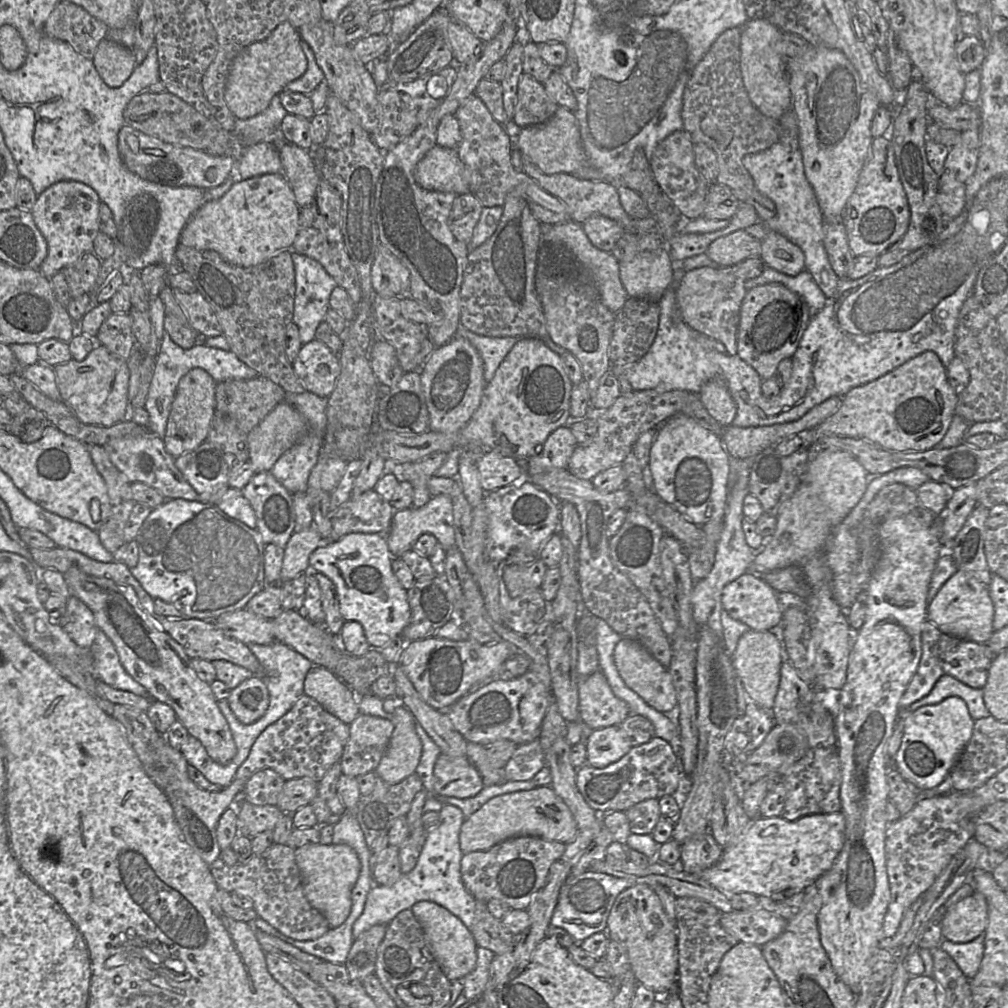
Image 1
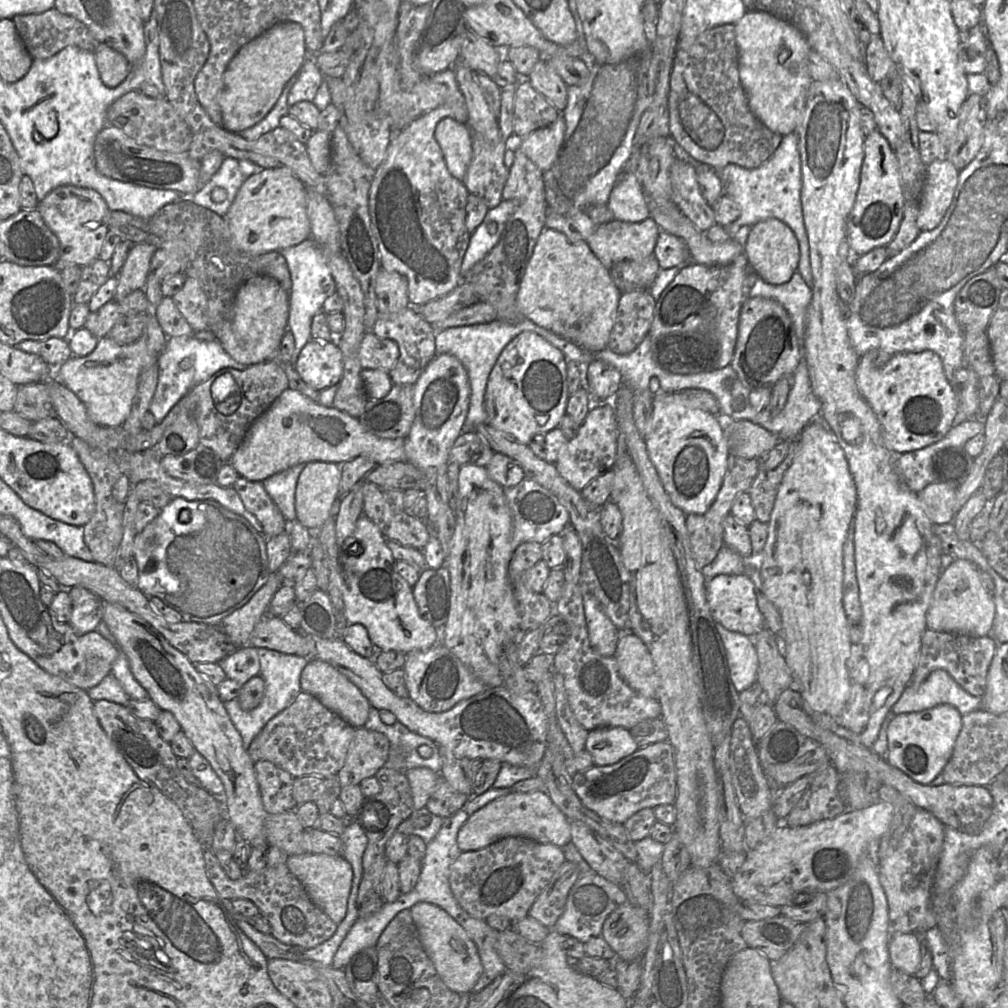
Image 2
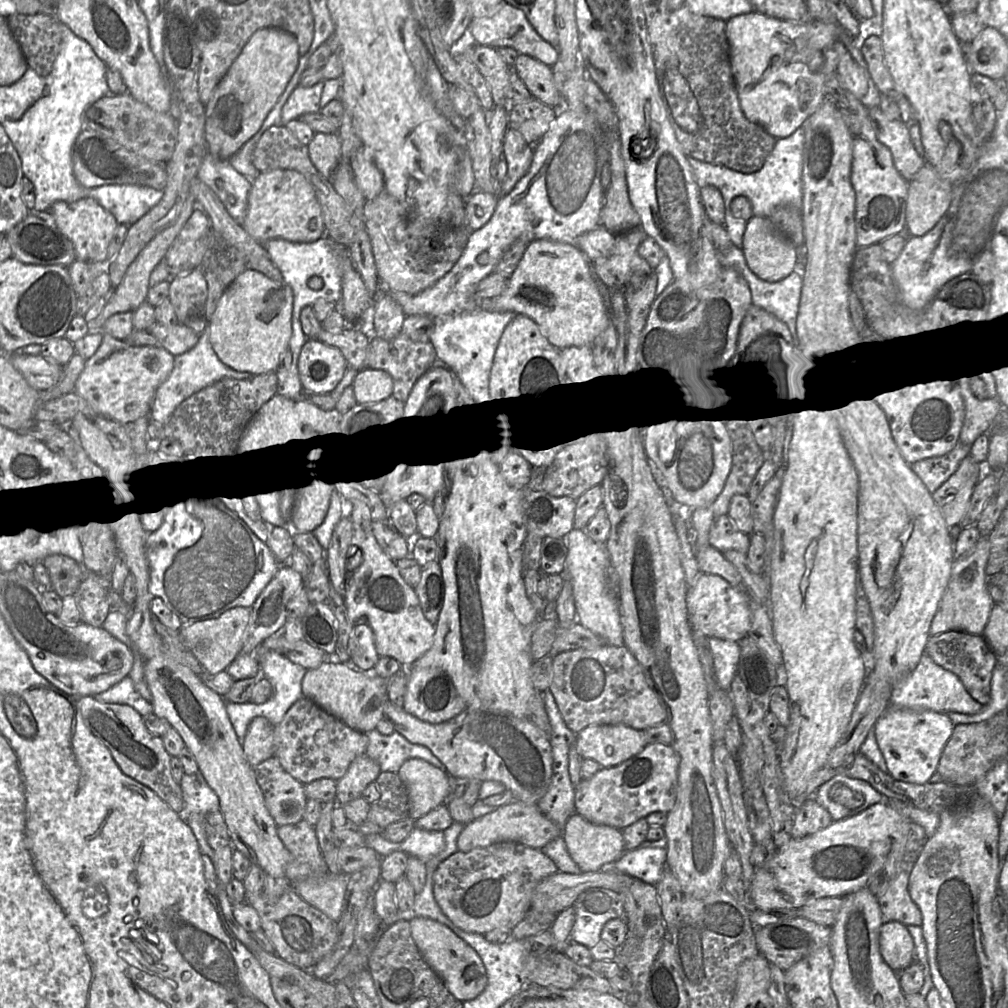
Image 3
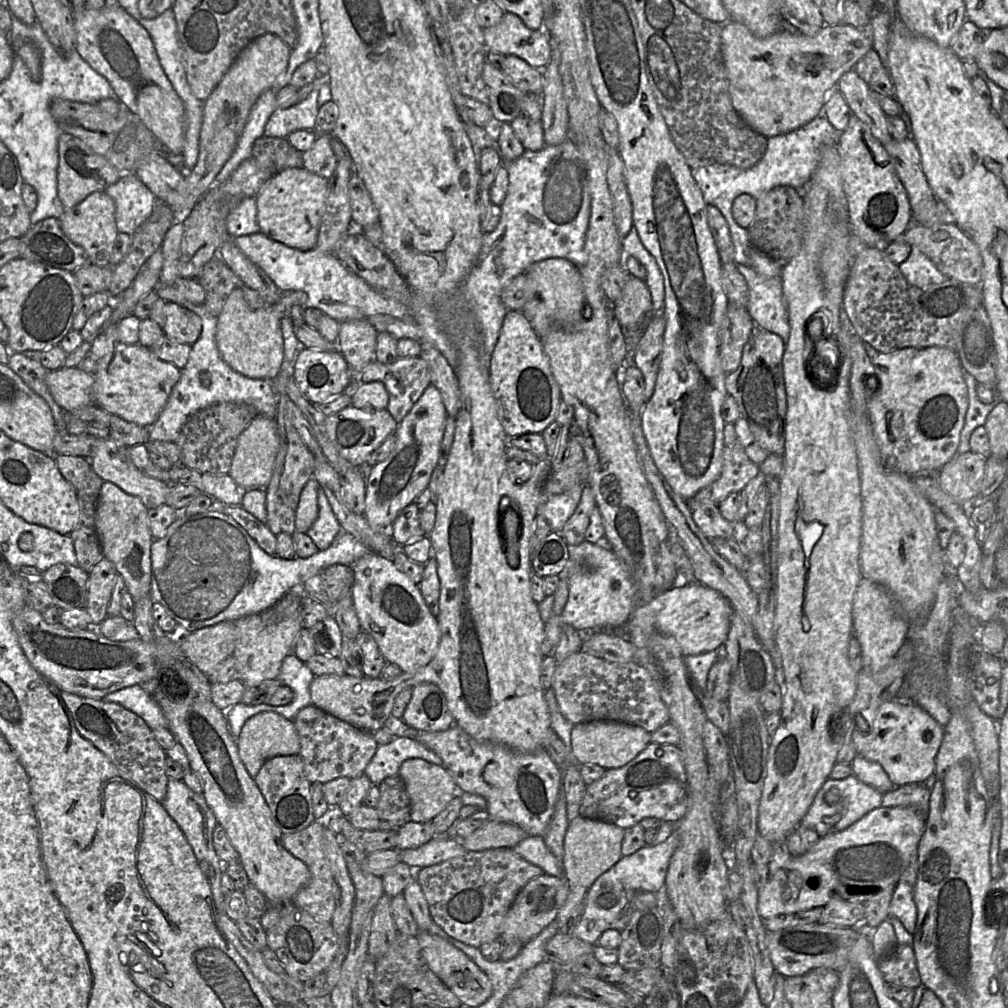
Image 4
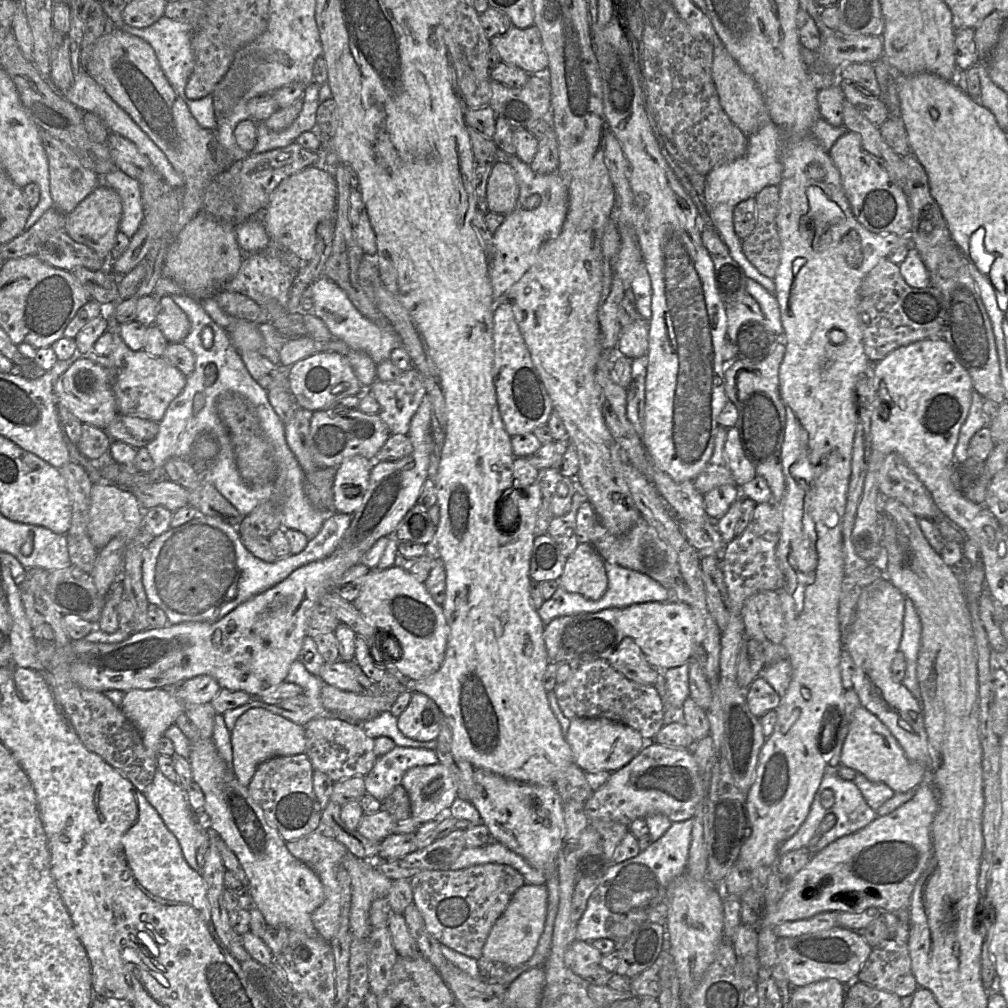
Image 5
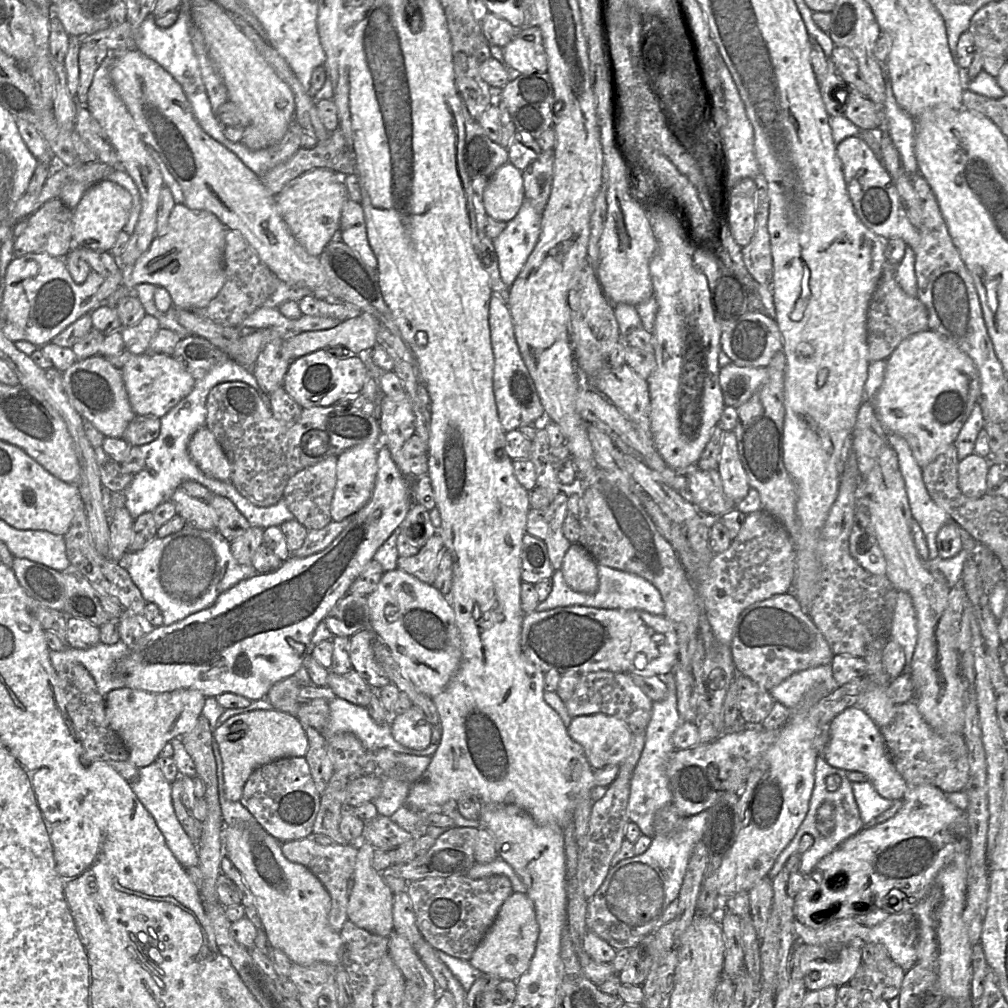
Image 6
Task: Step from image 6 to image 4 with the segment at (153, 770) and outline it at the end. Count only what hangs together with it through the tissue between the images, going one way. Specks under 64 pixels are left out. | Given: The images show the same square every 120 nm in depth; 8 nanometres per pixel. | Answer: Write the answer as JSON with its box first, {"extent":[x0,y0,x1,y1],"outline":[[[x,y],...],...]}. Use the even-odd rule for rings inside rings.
{"extent":[161,778,225,912],"outline":[[[170,778],[168,779],[166,796],[161,804],[182,830],[197,860],[206,860],[208,862],[208,882],[212,890],[217,912],[225,910],[225,896],[221,890],[224,864],[217,856],[213,846],[213,831],[218,823],[203,793],[195,793],[182,780]]]}

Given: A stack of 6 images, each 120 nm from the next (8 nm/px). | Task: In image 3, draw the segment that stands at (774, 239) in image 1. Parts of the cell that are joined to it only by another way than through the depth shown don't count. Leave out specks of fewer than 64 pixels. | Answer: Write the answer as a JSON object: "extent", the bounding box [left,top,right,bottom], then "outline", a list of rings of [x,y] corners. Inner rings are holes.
{"extent":[742,216,798,282],"outline":[[[753,216],[747,222],[742,249],[749,269],[764,281],[779,282],[795,271],[798,248],[774,227],[768,217]]]}

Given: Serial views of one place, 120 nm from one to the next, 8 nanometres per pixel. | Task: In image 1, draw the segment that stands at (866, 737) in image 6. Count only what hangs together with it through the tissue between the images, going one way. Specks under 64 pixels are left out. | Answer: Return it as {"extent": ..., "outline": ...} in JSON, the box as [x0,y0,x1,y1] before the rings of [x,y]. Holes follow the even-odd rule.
{"extent":[895,696,974,790],"outline":[[[955,696],[904,715],[903,737],[895,756],[895,767],[919,790],[936,788],[949,776],[969,742],[974,721],[966,703]]]}

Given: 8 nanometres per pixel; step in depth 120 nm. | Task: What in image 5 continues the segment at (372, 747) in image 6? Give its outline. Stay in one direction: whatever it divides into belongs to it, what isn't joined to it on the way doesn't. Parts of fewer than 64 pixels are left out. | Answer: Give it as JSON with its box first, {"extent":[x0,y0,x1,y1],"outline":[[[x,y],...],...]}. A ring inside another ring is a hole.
{"extent":[360,711,437,750],"outline":[[[385,711],[377,717],[361,723],[360,726],[368,737],[376,739],[380,736],[386,736],[391,738],[396,746],[432,750],[435,750],[437,746],[437,739],[429,742],[421,742],[404,736],[397,726],[397,718],[390,711]]]}

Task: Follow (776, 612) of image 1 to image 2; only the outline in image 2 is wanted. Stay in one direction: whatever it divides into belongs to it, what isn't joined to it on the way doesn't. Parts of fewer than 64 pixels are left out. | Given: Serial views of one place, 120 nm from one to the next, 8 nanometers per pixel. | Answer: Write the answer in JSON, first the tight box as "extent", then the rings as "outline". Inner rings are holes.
{"extent":[706,574,766,636],"outline":[[[746,574],[715,576],[706,582],[706,599],[715,623],[730,631],[753,636],[766,627],[763,614],[758,608],[754,583]]]}

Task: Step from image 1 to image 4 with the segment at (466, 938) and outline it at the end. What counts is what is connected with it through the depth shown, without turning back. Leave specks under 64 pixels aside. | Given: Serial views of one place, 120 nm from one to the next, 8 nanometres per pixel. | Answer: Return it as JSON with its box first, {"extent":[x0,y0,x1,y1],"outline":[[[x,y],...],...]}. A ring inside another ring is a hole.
{"extent":[416,930,493,1006],"outline":[[[419,930],[416,938],[430,969],[458,997],[463,1006],[480,1006],[491,996],[493,988],[490,979],[462,950],[427,931]]]}

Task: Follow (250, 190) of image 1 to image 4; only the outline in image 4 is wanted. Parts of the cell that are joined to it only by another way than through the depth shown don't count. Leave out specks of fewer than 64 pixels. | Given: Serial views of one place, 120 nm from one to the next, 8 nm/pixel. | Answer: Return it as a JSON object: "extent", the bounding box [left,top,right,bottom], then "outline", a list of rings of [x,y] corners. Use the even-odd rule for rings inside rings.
{"extent":[255,167,328,250],"outline":[[[305,167],[289,168],[276,173],[255,197],[260,232],[291,248],[312,250],[317,244],[327,196],[328,179]]]}

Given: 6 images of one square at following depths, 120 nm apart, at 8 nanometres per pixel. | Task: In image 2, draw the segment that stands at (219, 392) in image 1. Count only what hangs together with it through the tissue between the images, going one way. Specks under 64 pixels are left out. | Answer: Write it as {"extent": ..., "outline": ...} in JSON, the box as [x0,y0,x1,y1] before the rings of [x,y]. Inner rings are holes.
{"extent":[187,361,289,463],"outline":[[[266,361],[247,366],[244,371],[232,368],[222,369],[215,373],[208,381],[196,385],[187,394],[196,394],[196,420],[199,427],[199,444],[215,451],[220,459],[228,463],[232,455],[244,440],[250,426],[276,401],[276,399],[289,387],[288,378],[277,361]],[[224,374],[231,375],[239,392],[220,403],[214,403],[211,388],[217,378]]]}

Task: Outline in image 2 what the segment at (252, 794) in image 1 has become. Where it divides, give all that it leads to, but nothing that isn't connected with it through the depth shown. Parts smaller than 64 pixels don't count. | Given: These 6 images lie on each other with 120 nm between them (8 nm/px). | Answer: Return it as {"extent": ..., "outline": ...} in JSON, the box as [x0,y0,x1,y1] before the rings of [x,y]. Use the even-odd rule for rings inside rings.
{"extent":[254,760,297,814],"outline":[[[260,760],[254,764],[256,779],[259,785],[263,806],[268,814],[280,814],[295,811],[297,803],[293,798],[294,777],[270,761]]]}

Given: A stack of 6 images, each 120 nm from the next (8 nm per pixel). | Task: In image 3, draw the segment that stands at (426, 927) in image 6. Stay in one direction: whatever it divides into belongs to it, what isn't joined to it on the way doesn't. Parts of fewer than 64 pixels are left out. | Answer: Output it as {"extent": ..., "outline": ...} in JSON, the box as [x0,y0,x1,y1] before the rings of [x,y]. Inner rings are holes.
{"extent":[433,842,556,935],"outline":[[[498,842],[469,852],[457,850],[442,861],[433,874],[433,894],[445,916],[460,929],[483,935],[494,929],[510,933],[530,910],[535,887],[556,872],[556,864],[541,849],[517,842]]]}

